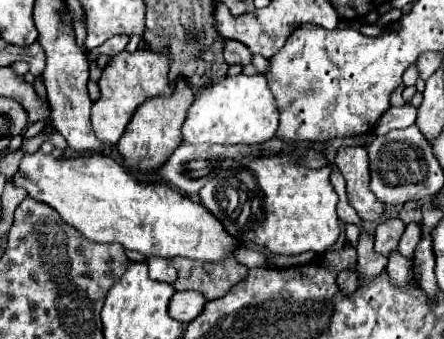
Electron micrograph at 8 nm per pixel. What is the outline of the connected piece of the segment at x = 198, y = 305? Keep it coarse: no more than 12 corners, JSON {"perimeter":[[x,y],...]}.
{"perimeter":[[176,292],[168,314],[178,322],[194,320],[206,304],[202,294]]}

